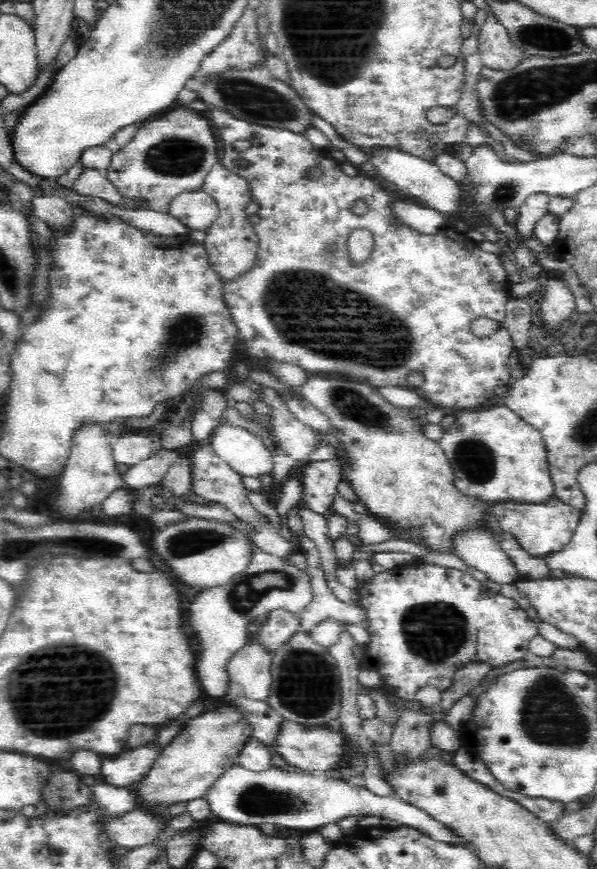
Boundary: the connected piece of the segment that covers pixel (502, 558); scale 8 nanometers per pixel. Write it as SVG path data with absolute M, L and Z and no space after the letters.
M474 535L464 536L459 539L460 559L468 567L484 572L497 583L516 583L515 567L510 564L510 559L497 547L496 542L489 536Z

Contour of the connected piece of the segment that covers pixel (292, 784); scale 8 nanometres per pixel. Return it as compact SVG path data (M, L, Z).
M242 765L230 767L217 778L205 797L212 813L222 821L246 826L274 824L280 830L314 830L337 823L347 816L380 816L397 820L401 825L416 829L432 840L448 845L471 847L469 842L428 812L400 800L398 796L382 797L367 788L353 785L347 779L320 778L301 769L272 767L265 771L251 771Z

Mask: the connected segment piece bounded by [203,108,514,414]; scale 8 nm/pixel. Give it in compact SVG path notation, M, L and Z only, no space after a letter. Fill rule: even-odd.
M212 108L208 114L203 114L211 123L216 137L222 141L221 163L231 169L232 172L239 173L252 186L253 200L260 204L259 223L255 224L257 235L260 237L259 259L256 266L250 272L247 272L244 278L236 279L232 283L224 283L222 286L221 298L224 299L224 306L233 324L236 326L237 334L240 342L246 346L246 352L254 358L271 358L276 361L289 362L297 367L303 368L305 371L314 374L314 372L334 372L334 374L342 374L352 382L368 382L372 386L402 386L402 388L410 388L428 402L428 408L438 407L446 413L454 414L456 411L476 411L484 408L484 402L488 402L494 395L496 386L507 386L510 380L510 356L512 356L512 339L509 331L504 327L506 322L504 301L507 297L507 289L509 283L506 278L506 271L502 260L496 253L486 252L475 244L472 240L464 235L461 228L447 228L438 231L437 235L424 236L410 229L394 229L388 225L388 204L393 200L393 195L387 192L374 179L366 179L364 177L353 177L345 175L340 169L340 163L334 161L328 156L326 150L317 149L308 141L305 133L298 134L279 128L268 128L250 124L244 120L239 120L226 112L226 110L216 110ZM246 140L250 142L248 150L236 150L234 144ZM315 165L323 167L323 175L317 180L311 180L307 177L307 171ZM360 202L362 206L367 207L367 212L353 212L351 207ZM357 230L370 230L374 234L374 250L364 261L354 261L350 258L347 249L349 236ZM480 318L488 318L494 320L498 324L498 328L492 336L478 337L471 330L471 324L474 320ZM502 332L506 332L508 336L502 338ZM408 372L420 372L424 376L424 382L413 387L406 381Z

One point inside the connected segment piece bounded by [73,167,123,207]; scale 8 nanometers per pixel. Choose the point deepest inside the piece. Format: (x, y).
(92, 182)

